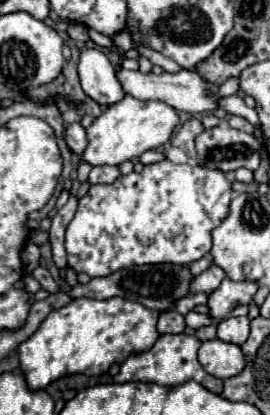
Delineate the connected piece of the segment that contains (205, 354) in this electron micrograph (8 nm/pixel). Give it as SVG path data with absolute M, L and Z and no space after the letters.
M220 339L204 341L198 349L200 365L218 379L228 379L244 369L244 353L238 345Z

